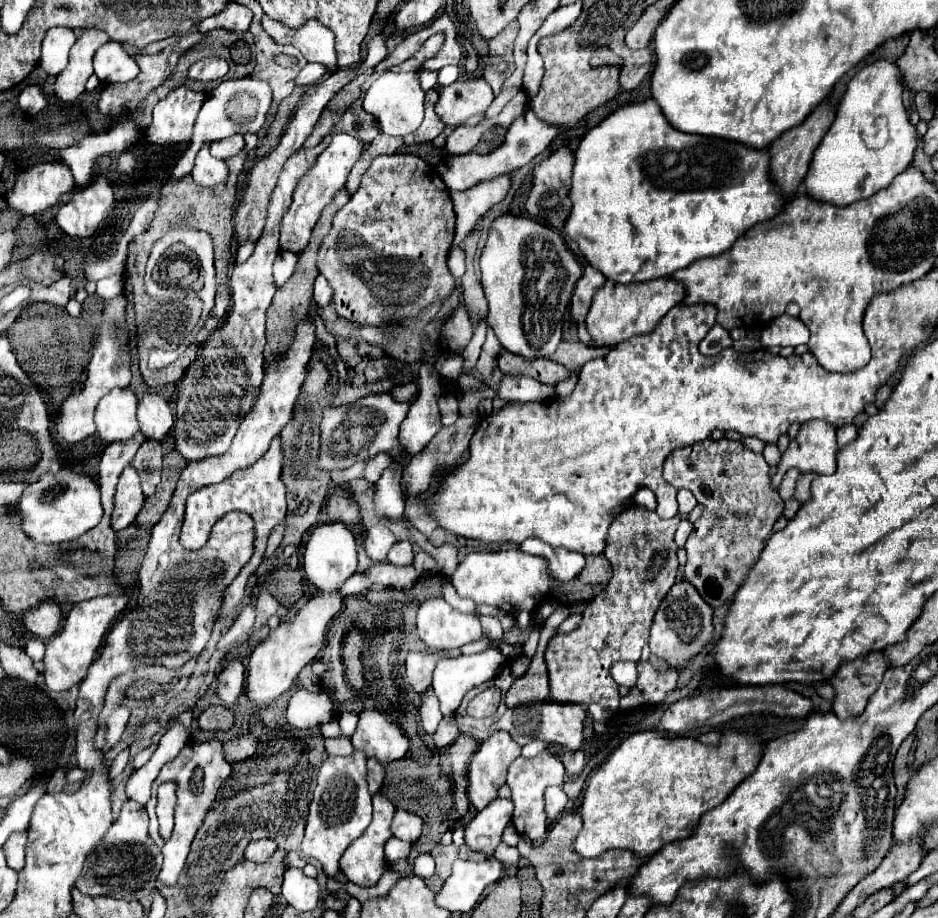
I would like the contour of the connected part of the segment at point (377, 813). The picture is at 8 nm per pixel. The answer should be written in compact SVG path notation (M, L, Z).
M374 794L372 796L372 804L374 804L374 818L370 822L370 826L366 828L366 832L356 838L344 852L344 856L340 858L340 868L342 872L346 874L346 878L358 886L374 886L380 876L388 870L388 862L384 858L384 844L386 840L392 836L390 832L390 822L392 822L392 816L394 816L394 806L388 802L386 796L382 794Z

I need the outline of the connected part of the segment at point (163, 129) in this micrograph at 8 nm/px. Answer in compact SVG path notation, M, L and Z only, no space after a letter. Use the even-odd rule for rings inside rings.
M184 86L170 92L154 106L152 124L146 128L146 138L158 146L190 142L194 120L204 98L204 94L192 92Z

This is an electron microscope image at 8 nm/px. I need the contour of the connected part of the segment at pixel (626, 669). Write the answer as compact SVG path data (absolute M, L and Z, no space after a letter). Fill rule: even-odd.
M616 662L616 664L612 666L612 678L614 678L616 684L620 684L620 686L634 688L634 686L636 686L636 680L638 680L636 664L634 664L634 662Z

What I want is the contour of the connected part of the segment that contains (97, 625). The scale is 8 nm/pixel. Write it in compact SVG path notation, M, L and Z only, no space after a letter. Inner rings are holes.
M104 596L104 598L92 598L92 600L86 600L86 602L74 604L68 610L68 614L64 616L62 630L44 640L44 646L46 646L46 654L44 654L44 680L48 691L67 691L72 686L82 682L82 678L86 676L88 666L96 658L96 652L98 652L98 648L102 644L102 638L104 638L106 630L110 628L112 620L118 614L122 614L126 604L128 604L126 596L120 596L120 598Z

